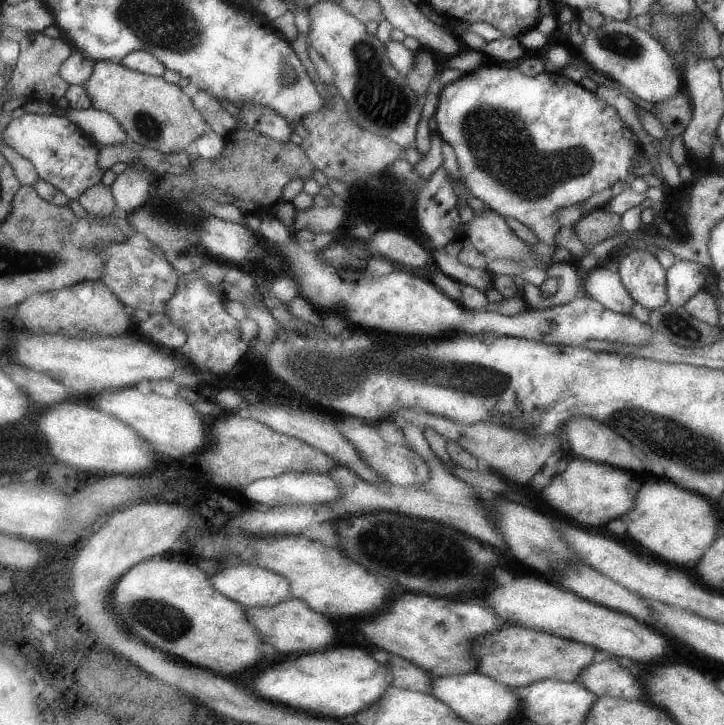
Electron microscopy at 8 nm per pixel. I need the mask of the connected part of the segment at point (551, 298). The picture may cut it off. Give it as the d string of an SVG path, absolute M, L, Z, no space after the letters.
M566 260L553 263L545 270L550 284L541 286L523 283L521 294L526 306L548 309L571 302L577 294L578 271Z

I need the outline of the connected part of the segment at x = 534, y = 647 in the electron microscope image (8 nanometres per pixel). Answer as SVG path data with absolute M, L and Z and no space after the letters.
M519 625L504 629L499 627L493 632L475 637L470 642L470 656L476 662L474 670L511 688L525 687L545 679L573 682L578 672L593 660L593 652L595 649L592 646Z

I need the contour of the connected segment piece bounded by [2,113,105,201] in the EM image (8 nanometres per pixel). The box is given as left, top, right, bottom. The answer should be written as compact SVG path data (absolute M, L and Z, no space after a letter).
M25 113L13 119L2 135L7 144L33 162L41 179L51 183L69 200L79 201L86 190L98 185L105 177L105 171L98 163L100 150L96 143L69 119L55 114Z

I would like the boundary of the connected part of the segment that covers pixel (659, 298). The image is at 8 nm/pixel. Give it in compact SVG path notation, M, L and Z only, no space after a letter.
M639 245L627 254L615 268L629 296L652 311L668 301L666 270L659 265L654 250Z

